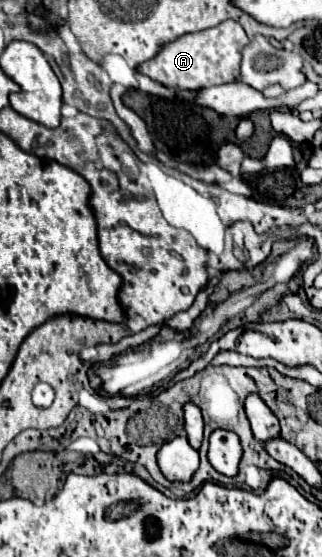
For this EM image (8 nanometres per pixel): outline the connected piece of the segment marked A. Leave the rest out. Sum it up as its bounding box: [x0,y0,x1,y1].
[138,19,248,89]

